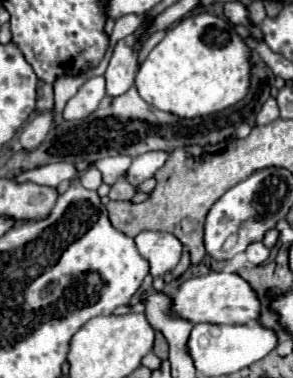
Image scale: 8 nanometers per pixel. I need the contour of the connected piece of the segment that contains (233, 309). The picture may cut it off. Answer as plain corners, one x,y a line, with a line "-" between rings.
207,273
191,277
177,287
175,297
171,299
171,313
175,317
187,319
191,323
227,323
241,325
259,317
259,299
247,281
235,273

